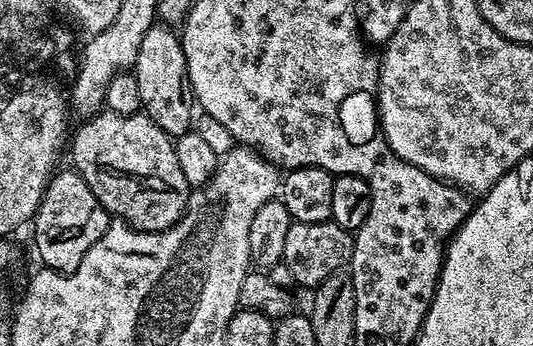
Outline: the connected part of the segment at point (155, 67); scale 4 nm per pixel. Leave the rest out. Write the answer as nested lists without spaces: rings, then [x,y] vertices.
[[[170,26],[150,28],[144,34],[144,42],[140,42],[132,71],[140,86],[142,112],[171,138],[191,131],[196,120],[196,101],[179,33]]]

